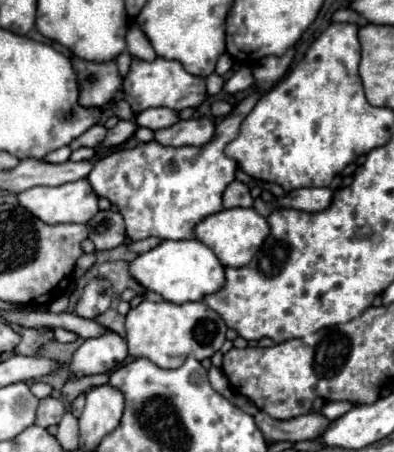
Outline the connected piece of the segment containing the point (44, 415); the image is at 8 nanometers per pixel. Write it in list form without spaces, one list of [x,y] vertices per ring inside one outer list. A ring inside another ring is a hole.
[[[47,397],[39,401],[39,409],[37,409],[37,419],[35,423],[41,427],[49,427],[49,425],[57,425],[61,421],[65,413],[65,407],[59,399],[55,397]]]

